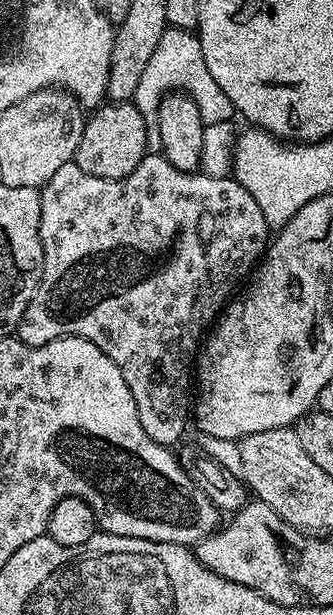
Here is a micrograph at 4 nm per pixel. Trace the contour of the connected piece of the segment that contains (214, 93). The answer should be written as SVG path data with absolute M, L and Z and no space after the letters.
M168 26L167 31L157 40L157 48L153 51L149 64L145 64L145 73L137 83L137 92L133 99L135 107L141 112L141 116L151 120L147 124L147 149L155 152L161 147L161 136L159 135L159 109L164 98L168 94L182 92L188 94L197 104L201 112L201 120L204 126L209 124L221 124L231 122L236 117L237 111L234 104L221 92L217 80L205 68L205 56L201 52L198 33L190 30L180 30L178 26Z

